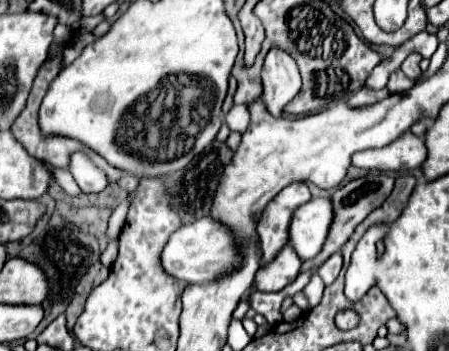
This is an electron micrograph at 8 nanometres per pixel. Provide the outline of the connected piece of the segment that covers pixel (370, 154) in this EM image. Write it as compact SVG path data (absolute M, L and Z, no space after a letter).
M411 131L399 135L395 141L381 149L363 149L351 157L351 165L377 171L409 171L421 167L427 157L423 139Z

